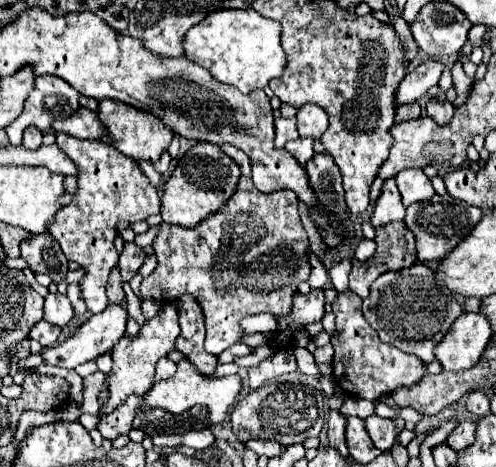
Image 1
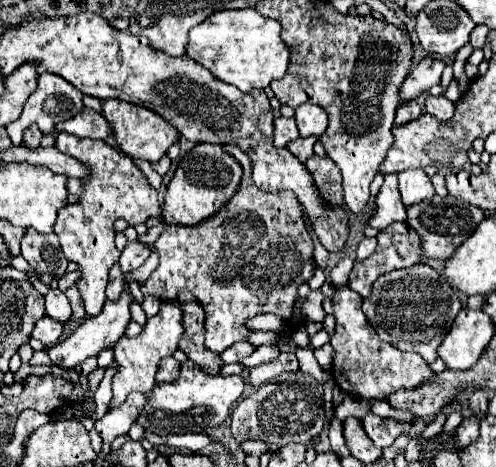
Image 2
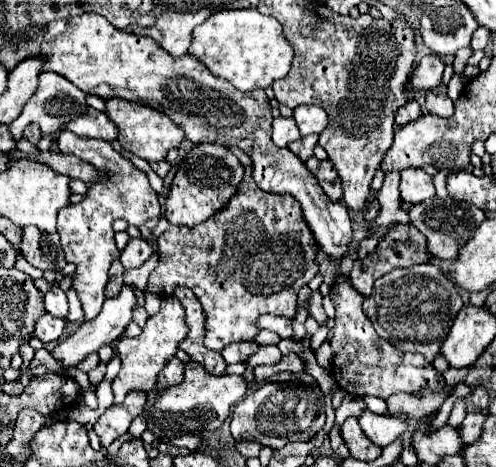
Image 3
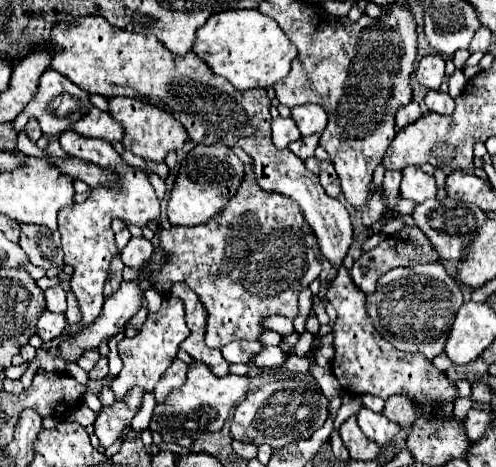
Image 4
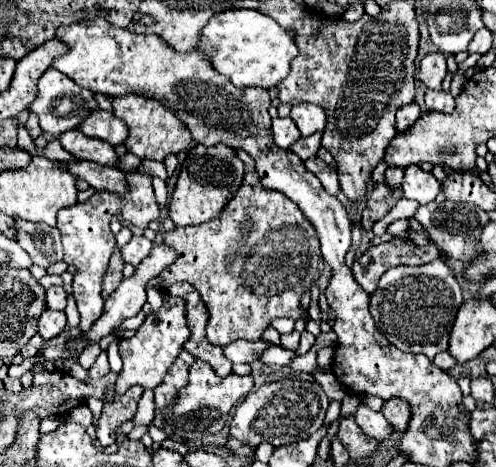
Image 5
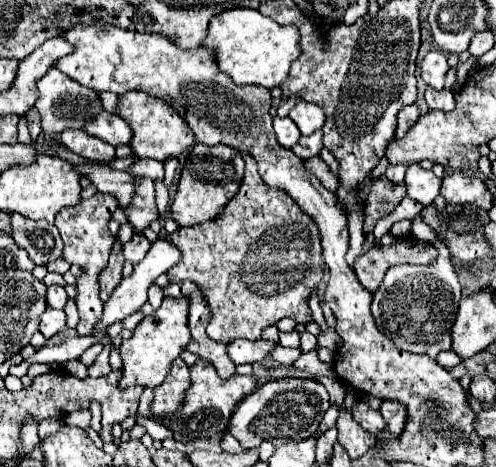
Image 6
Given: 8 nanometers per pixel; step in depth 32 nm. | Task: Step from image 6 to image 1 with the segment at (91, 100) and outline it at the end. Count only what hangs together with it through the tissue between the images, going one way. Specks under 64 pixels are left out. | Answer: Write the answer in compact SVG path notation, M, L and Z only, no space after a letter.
M40 76L34 80L34 90L28 94L24 102L22 114L6 126L6 134L12 146L22 144L22 130L28 126L36 126L42 132L50 132L54 120L70 116L80 108L78 92L68 86L62 78L56 76Z

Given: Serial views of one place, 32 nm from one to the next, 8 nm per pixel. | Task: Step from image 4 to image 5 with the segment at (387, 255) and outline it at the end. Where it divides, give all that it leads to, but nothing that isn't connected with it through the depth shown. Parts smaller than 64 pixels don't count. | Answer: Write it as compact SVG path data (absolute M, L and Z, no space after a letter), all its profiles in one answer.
M408 228L404 236L394 236L390 242L372 246L368 252L356 258L352 266L352 274L354 280L360 284L360 288L372 294L376 290L378 280L388 268L398 264L404 266L428 264L438 256L440 256L438 248L428 238L424 238L422 234L414 236L414 230Z

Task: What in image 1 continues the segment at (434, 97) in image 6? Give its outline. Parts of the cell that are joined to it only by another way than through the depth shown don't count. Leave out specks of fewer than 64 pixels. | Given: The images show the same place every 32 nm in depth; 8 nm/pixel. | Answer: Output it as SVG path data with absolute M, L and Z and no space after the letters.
M430 100L428 106L426 106L426 114L428 114L432 120L436 120L436 124L446 126L446 124L452 120L452 116L454 116L454 108L452 108L450 102Z

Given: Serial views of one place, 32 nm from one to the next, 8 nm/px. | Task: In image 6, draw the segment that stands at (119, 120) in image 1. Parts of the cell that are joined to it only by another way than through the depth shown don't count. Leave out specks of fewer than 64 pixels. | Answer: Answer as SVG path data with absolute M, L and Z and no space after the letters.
M126 92L118 100L116 114L120 114L120 118L126 120L132 128L132 140L128 142L128 146L138 158L154 158L164 162L170 156L180 156L194 144L194 134L188 124L160 98L148 96L144 92Z

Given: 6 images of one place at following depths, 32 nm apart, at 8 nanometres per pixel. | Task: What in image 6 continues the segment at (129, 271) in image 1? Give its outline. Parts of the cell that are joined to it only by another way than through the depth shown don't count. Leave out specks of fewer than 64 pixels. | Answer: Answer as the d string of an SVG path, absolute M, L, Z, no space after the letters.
M134 234L132 240L126 242L126 244L122 246L122 254L124 254L124 258L126 258L128 262L138 264L138 262L148 254L150 246L152 246L152 244L146 240L146 236L142 236L142 234Z

